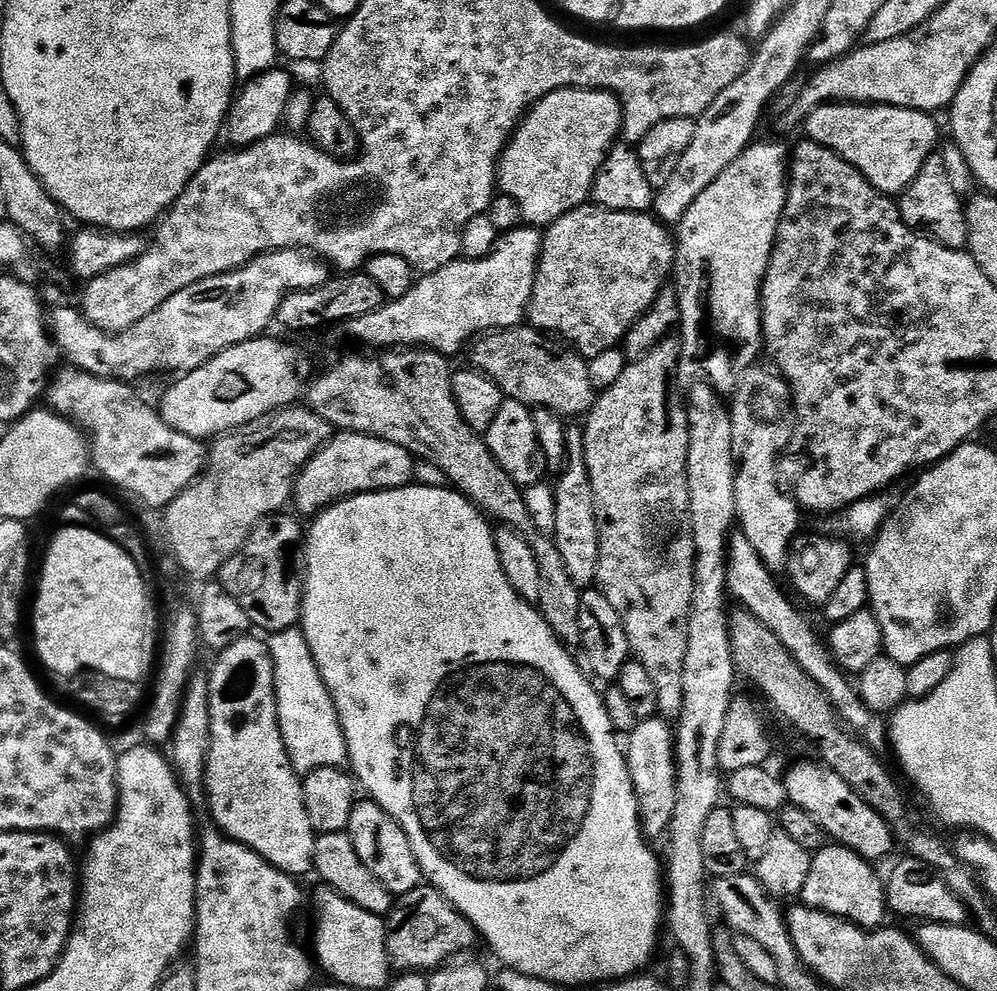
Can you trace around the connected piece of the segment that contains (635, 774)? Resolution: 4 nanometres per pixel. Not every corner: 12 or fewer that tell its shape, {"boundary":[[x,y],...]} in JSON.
{"boundary":[[664,718],[626,736],[640,831],[663,837],[674,818],[676,746]]}

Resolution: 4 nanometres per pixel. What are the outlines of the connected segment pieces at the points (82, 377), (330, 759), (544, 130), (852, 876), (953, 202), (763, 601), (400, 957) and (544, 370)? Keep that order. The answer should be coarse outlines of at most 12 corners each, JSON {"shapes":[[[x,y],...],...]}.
{"shapes":[[[65,369],[46,400],[108,481],[162,510],[203,441],[133,385]],[[299,627],[266,643],[294,770],[344,768],[338,710]],[[558,88],[498,161],[523,223],[589,199],[621,135],[602,88]],[[835,842],[812,853],[803,907],[885,923],[886,884]],[[940,154],[899,193],[906,227],[967,249],[966,204]],[[742,531],[728,537],[727,595],[754,614],[877,754],[885,721],[864,705]],[[427,882],[386,917],[389,961],[435,970],[478,944]],[[531,326],[493,330],[471,363],[509,400],[583,417],[585,357]]]}

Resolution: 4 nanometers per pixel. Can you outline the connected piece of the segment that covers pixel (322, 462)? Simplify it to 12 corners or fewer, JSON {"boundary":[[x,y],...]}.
{"boundary":[[337,431],[296,477],[295,511],[414,480],[412,453]]}

